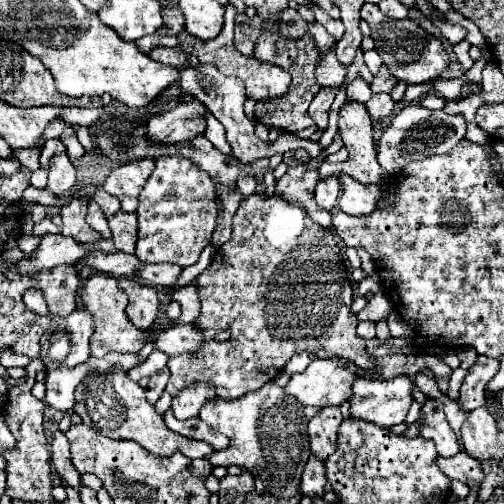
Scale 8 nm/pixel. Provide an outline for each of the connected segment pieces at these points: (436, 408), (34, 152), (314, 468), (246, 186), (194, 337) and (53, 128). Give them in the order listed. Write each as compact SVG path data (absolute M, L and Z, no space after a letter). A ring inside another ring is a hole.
M428 399L422 409L420 409L420 435L424 435L426 439L432 439L436 443L436 451L442 457L450 457L456 455L458 449L458 437L452 431L452 427L446 421L444 415L444 405L436 399Z
M24 147L16 149L14 157L20 161L20 165L28 171L36 171L40 167L40 151L36 147Z
M310 457L304 467L304 473L302 473L300 491L302 491L302 495L308 495L308 497L322 497L324 485L326 485L324 463L318 461L316 457Z
M240 173L236 183L238 183L238 189L242 191L242 195L244 195L244 197L250 197L250 195L254 193L254 187L256 187L256 179L254 179L254 175Z
M172 325L156 335L154 347L166 355L190 353L202 345L202 331L196 325Z
M58 119L50 121L50 123L48 123L48 127L46 127L46 131L42 133L42 137L40 137L40 141L38 141L38 149L42 151L44 141L48 141L48 139L52 139L52 137L60 137L64 127L66 127L66 123L64 123L64 121L58 121Z

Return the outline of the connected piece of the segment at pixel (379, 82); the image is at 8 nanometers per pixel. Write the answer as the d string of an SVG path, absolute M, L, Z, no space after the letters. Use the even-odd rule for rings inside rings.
M382 65L382 69L378 71L378 75L374 75L374 77L372 77L372 81L370 81L370 89L372 89L372 91L376 91L376 93L380 93L380 91L390 93L390 91L396 87L396 83L398 83L398 81L390 75L388 67L386 67L386 65Z

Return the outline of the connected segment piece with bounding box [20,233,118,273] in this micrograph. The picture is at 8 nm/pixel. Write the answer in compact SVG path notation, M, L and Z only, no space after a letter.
M60 233L56 235L44 235L40 247L30 253L28 261L22 261L20 269L22 273L30 273L30 269L48 269L56 265L72 265L78 263L80 259L86 259L90 253L102 251L102 253L116 253L118 249L114 247L112 239L100 239L96 243L78 243L72 237L62 237Z

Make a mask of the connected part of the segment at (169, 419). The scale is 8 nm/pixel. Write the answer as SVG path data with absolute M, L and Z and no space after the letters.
M168 409L168 411L164 413L164 421L166 421L168 429L172 429L172 431L178 433L178 435L184 435L184 437L190 437L190 439L210 439L208 433L204 431L204 429L206 429L204 421L200 421L198 417L186 419L186 421L178 421L178 419L174 417L174 413L172 413L172 409Z

